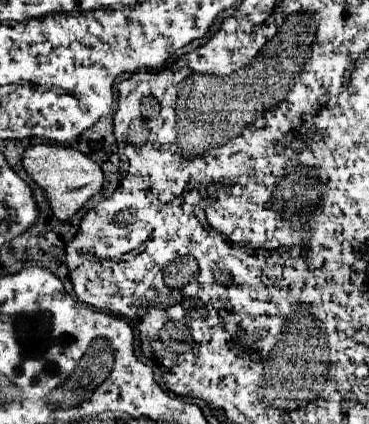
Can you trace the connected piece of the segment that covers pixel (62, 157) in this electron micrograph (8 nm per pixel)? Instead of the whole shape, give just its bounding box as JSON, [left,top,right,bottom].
[23,144,103,222]

